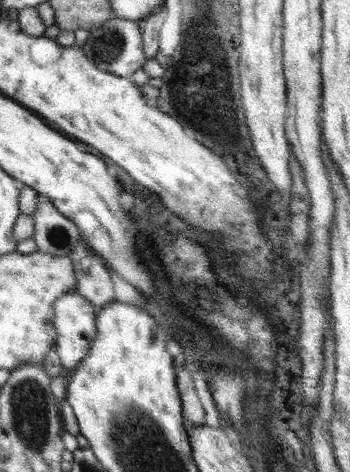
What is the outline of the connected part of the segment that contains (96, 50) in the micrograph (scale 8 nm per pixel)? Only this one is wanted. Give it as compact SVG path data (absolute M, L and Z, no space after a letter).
M114 18L106 20L98 29L91 31L86 42L78 47L96 68L124 78L131 78L134 72L143 67L146 62L146 52L142 50L142 32L139 30L139 22L132 22L132 20Z

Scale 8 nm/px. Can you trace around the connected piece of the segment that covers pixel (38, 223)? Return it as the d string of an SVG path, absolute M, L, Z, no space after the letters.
M38 194L36 209L31 215L35 222L31 238L39 250L58 257L69 256L81 238L74 222L62 215L42 194Z

